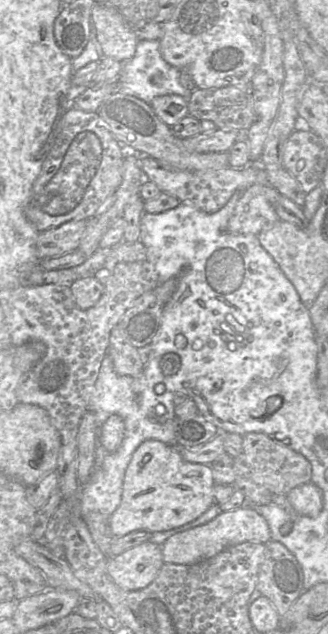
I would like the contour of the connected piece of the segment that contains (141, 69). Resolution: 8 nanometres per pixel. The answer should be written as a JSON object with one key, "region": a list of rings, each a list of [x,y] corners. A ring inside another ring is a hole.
{"region":[[[141,40],[138,42],[134,56],[123,63],[118,77],[118,92],[134,96],[146,103],[151,103],[154,98],[176,94],[188,98],[193,90],[183,87],[179,81],[180,70],[167,63],[161,54],[160,40]],[[161,76],[161,83],[152,83],[152,77]]]}

